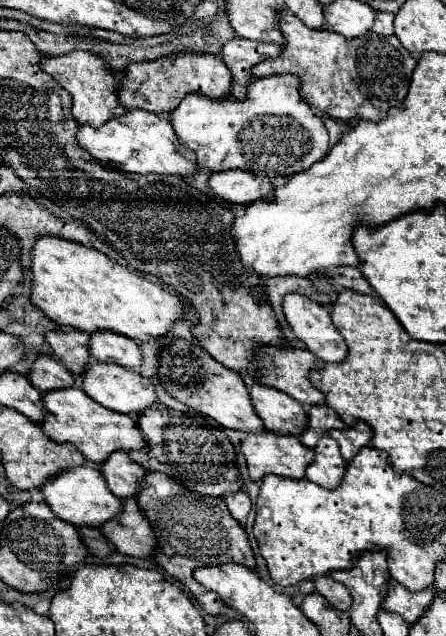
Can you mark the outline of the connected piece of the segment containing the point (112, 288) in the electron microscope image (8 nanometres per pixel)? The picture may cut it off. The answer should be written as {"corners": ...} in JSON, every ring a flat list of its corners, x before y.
{"corners":[[56,236,38,238,32,272,32,302,60,326,88,334,116,332,138,344,146,344,170,334,172,324,184,320,184,304,176,294,166,292,144,276,128,272,102,252,70,240]]}

